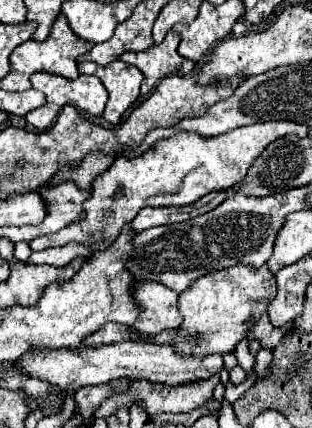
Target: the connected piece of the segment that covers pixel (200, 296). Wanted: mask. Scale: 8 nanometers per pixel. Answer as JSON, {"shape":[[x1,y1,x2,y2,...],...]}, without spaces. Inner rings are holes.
{"shape":[[235,265,231,269,219,269,215,273,207,273,191,285,191,289,179,295,179,311,183,315,181,325,177,327,175,341,171,347,181,355,205,357,207,353,227,353,233,351,235,345,245,337,247,317,259,319,263,309,267,309,269,301,277,295,275,275,261,265,259,269,251,269,249,265],[191,337,203,337,203,341,191,341]]}

